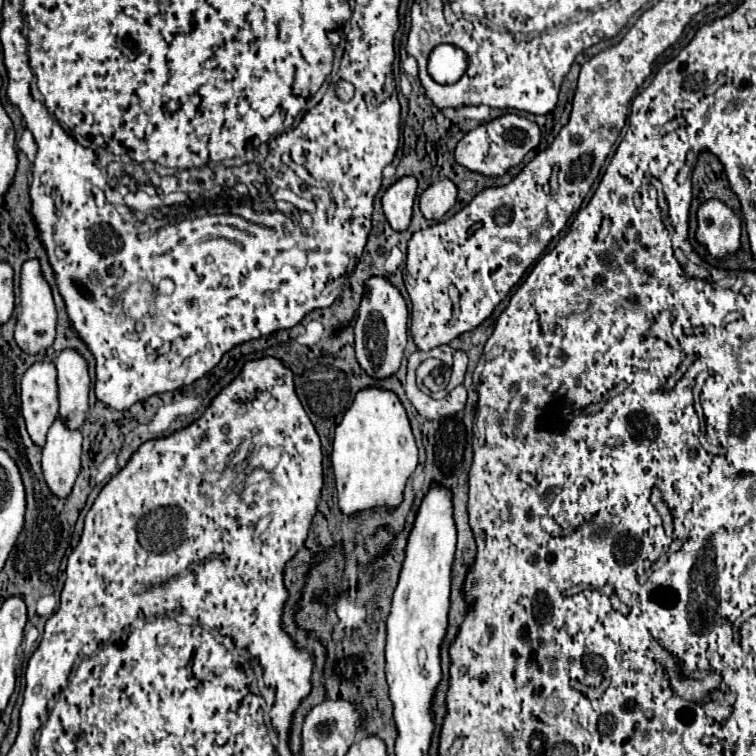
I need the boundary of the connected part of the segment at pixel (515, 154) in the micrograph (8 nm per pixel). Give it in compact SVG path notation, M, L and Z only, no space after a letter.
M508 112L508 114L502 114L500 118L494 118L470 130L456 144L456 162L472 172L480 172L486 176L502 176L508 168L516 166L532 148L536 148L538 142L540 142L538 124L524 116Z

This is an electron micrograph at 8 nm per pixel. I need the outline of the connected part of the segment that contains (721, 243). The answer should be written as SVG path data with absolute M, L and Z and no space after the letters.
M708 200L698 208L698 242L716 258L740 248L740 218L720 200Z

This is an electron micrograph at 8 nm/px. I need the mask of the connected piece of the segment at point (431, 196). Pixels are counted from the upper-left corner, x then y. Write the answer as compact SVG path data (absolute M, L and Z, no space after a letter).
M442 178L430 184L420 196L420 210L428 220L440 220L456 202L456 184Z

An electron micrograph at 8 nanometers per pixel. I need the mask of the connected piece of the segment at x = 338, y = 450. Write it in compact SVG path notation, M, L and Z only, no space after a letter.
M380 386L360 390L354 404L336 426L334 450L330 458L336 474L340 510L344 514L354 514L378 504L398 506L402 502L406 480L418 464L418 448L398 396Z

